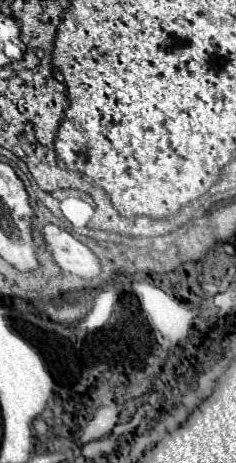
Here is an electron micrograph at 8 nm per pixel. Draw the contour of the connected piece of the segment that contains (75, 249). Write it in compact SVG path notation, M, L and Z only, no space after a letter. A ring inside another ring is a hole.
M47 224L43 234L47 248L53 254L53 260L65 272L71 272L85 280L91 280L101 274L101 262L93 254L93 250L87 244L79 242L75 236L71 236L67 230L55 224Z

